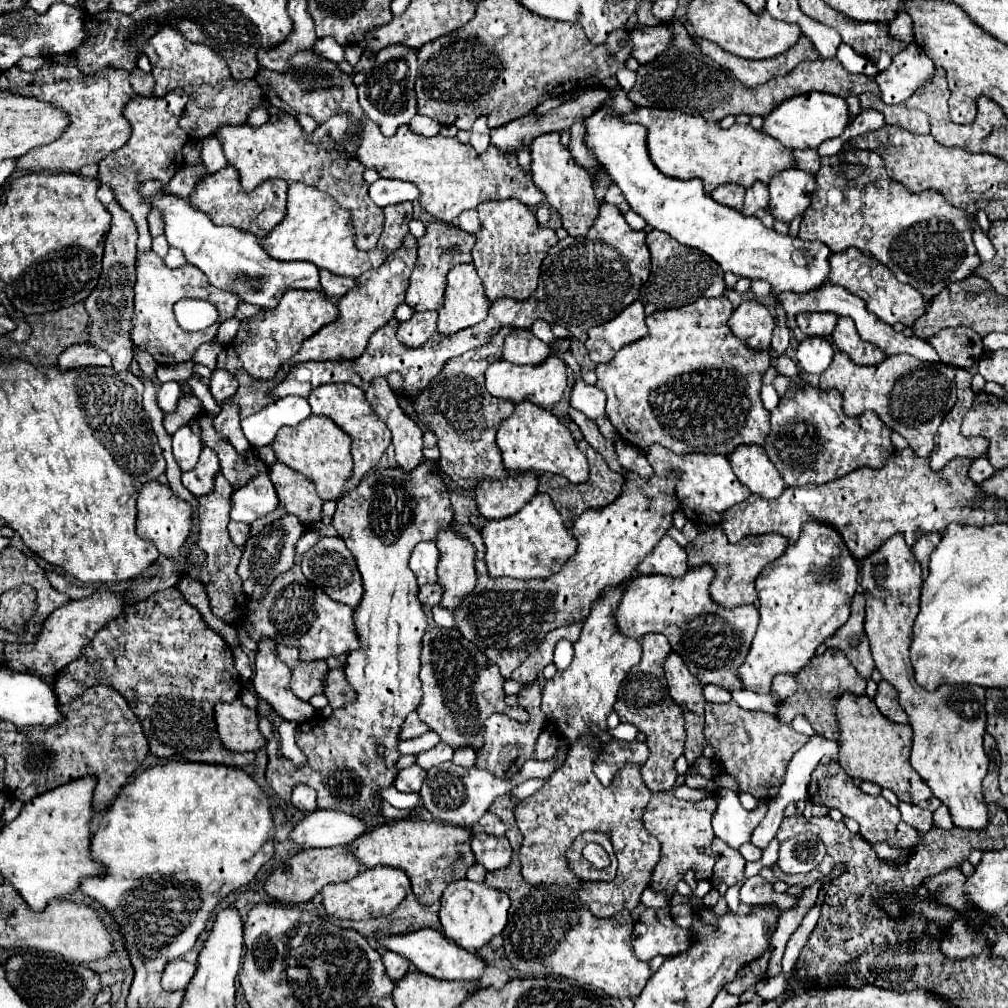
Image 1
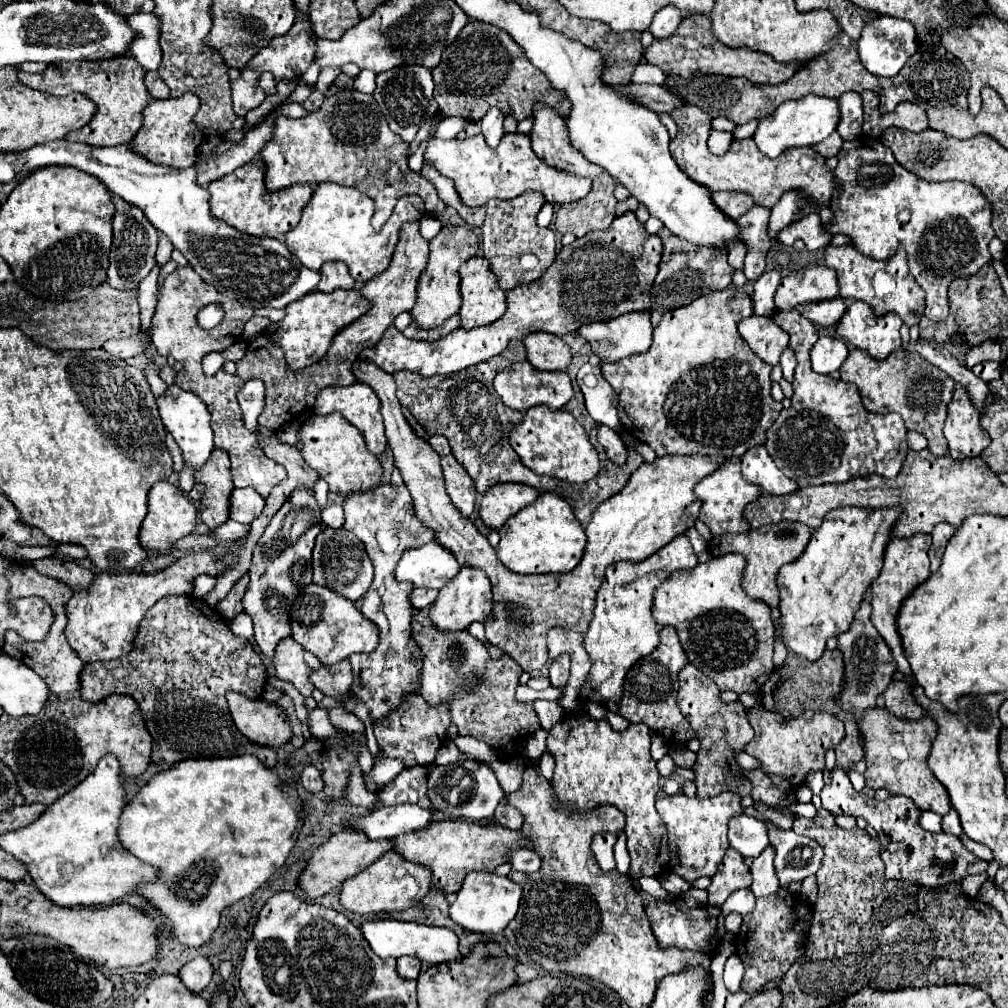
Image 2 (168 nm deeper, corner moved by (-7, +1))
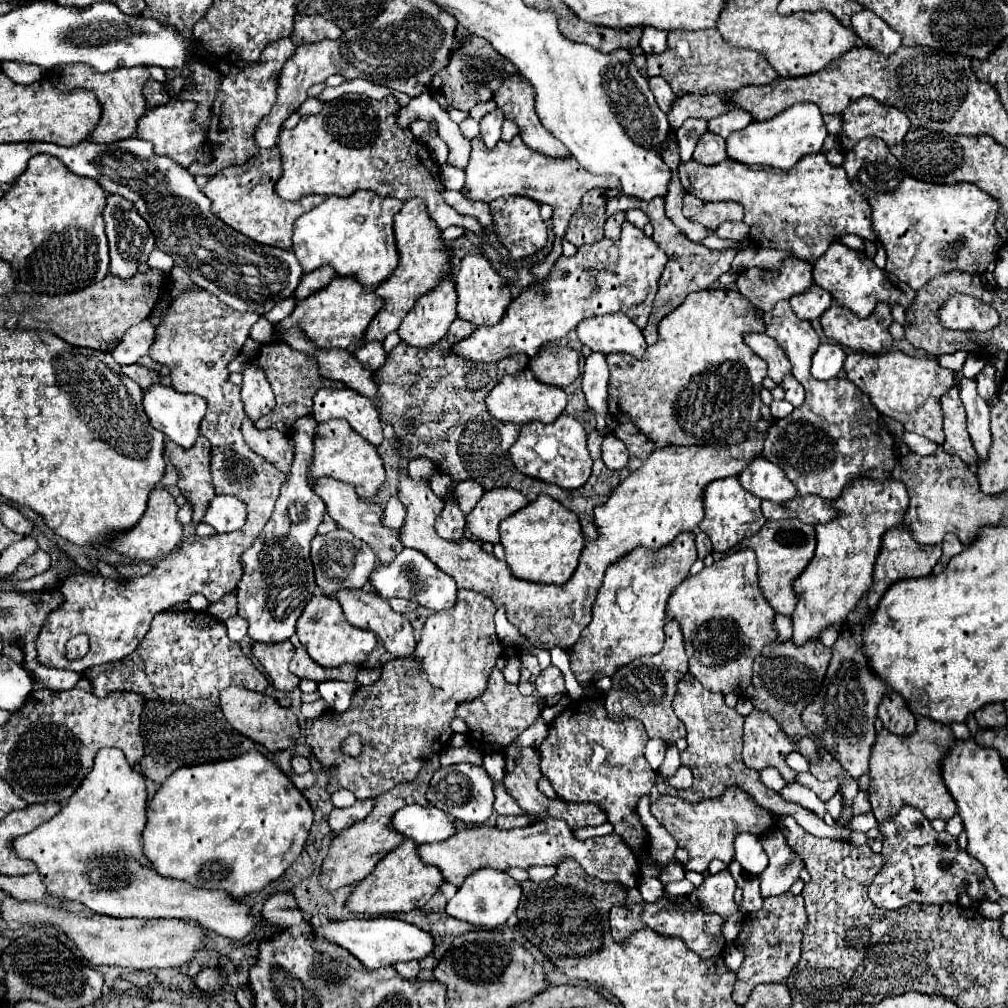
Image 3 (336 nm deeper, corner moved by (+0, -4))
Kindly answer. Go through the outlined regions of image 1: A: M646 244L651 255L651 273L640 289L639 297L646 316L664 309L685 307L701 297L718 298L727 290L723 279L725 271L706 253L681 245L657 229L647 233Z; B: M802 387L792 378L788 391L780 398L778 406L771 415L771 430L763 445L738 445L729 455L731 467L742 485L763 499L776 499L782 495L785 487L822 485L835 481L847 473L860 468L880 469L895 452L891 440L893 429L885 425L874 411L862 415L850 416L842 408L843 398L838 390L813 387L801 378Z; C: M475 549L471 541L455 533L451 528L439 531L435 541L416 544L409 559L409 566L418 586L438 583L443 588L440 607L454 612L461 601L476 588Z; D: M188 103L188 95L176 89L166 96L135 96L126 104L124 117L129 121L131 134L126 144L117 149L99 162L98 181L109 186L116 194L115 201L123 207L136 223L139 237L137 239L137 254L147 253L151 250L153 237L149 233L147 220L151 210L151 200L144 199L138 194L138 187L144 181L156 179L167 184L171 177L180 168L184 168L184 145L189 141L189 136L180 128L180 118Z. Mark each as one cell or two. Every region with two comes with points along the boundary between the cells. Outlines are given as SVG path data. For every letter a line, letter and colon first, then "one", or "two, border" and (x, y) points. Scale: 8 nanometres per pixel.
A: one
B: two, border (762, 445), (765, 455), (786, 486)
C: two, border (435, 541), (439, 553), (436, 565), (437, 581)
D: one

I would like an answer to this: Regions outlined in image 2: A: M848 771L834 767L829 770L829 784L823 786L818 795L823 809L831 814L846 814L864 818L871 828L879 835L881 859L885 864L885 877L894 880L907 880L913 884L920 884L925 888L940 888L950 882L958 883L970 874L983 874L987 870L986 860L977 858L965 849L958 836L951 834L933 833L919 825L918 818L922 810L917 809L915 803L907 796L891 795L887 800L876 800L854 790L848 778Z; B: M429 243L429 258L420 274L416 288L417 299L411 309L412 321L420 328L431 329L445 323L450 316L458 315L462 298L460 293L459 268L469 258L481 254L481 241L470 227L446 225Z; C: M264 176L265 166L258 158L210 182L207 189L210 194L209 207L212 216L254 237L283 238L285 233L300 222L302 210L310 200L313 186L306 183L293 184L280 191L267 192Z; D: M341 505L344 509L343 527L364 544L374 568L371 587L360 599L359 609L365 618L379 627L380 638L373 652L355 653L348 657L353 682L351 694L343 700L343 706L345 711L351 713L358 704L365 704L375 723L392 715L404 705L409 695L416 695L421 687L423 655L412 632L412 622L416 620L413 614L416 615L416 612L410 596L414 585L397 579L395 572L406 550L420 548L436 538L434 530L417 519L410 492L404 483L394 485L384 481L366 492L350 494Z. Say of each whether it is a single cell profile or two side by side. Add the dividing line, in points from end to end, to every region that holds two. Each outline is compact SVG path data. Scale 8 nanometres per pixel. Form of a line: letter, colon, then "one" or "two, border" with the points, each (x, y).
A: one
B: one
C: one
D: one

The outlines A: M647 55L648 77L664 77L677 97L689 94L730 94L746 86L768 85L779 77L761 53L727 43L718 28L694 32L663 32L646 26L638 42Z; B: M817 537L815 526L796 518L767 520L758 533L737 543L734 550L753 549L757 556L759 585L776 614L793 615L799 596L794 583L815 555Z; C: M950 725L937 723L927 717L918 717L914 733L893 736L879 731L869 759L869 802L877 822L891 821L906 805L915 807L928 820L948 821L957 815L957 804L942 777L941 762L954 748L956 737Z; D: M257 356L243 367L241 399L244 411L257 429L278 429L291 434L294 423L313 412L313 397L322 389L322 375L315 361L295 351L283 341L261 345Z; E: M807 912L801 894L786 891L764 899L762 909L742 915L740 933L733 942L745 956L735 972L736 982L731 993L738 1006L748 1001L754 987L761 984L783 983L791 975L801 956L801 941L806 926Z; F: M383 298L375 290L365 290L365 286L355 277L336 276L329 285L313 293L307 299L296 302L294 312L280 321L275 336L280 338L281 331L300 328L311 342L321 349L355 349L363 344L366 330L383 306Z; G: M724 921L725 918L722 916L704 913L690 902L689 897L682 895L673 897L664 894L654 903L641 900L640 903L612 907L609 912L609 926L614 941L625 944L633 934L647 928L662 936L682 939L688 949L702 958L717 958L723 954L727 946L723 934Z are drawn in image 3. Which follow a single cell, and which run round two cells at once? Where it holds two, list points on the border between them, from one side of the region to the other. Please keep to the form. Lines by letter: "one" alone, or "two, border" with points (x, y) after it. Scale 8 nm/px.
A: two, border (667, 32), (664, 50), (660, 53), (647, 55)
B: one
C: one
D: two, border (250, 361), (254, 361), (265, 373), (275, 403), (266, 414), (262, 414), (255, 422)
E: one
F: one
G: one

